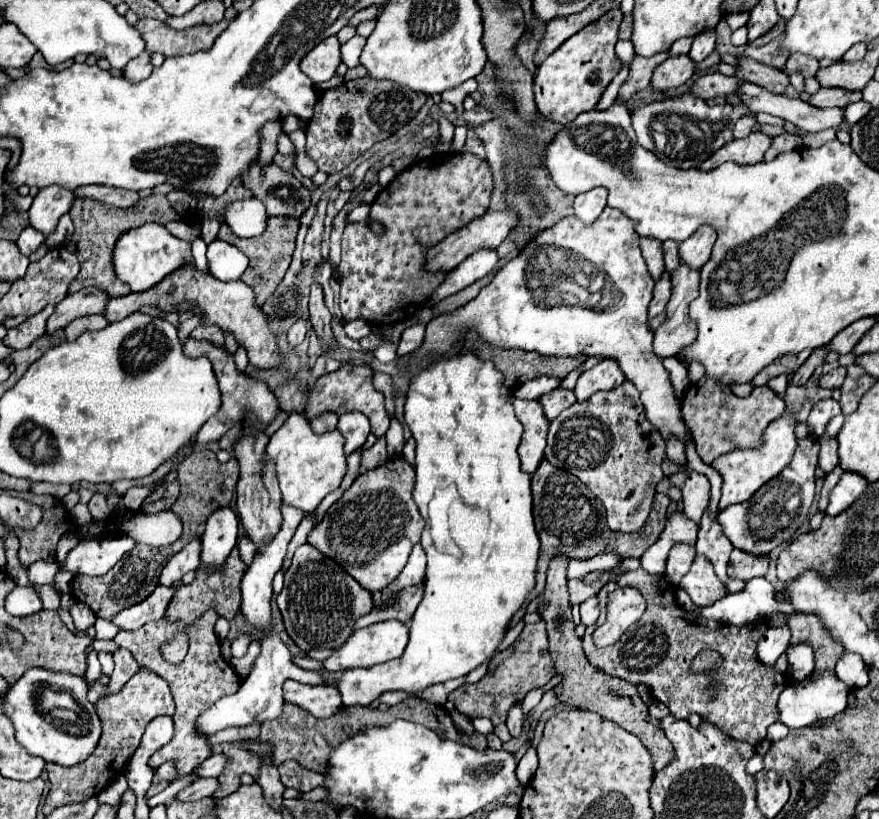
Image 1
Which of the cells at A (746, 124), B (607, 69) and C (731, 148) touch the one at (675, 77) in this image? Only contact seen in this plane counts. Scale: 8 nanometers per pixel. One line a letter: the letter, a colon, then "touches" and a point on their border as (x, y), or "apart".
A: apart
B: apart
C: apart

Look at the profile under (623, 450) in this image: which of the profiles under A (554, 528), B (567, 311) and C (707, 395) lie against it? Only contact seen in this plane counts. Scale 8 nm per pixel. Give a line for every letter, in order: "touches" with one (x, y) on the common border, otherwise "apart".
A: touches (598, 499)
B: touches (644, 409)
C: apart

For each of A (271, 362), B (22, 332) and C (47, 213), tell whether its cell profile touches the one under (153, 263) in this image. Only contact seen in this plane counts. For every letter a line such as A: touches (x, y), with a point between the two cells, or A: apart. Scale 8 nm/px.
A: touches (162, 279)
B: apart
C: apart

